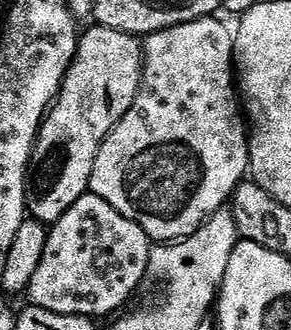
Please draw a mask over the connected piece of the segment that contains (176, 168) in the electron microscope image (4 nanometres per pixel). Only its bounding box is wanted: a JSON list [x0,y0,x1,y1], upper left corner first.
[89,18,249,244]

